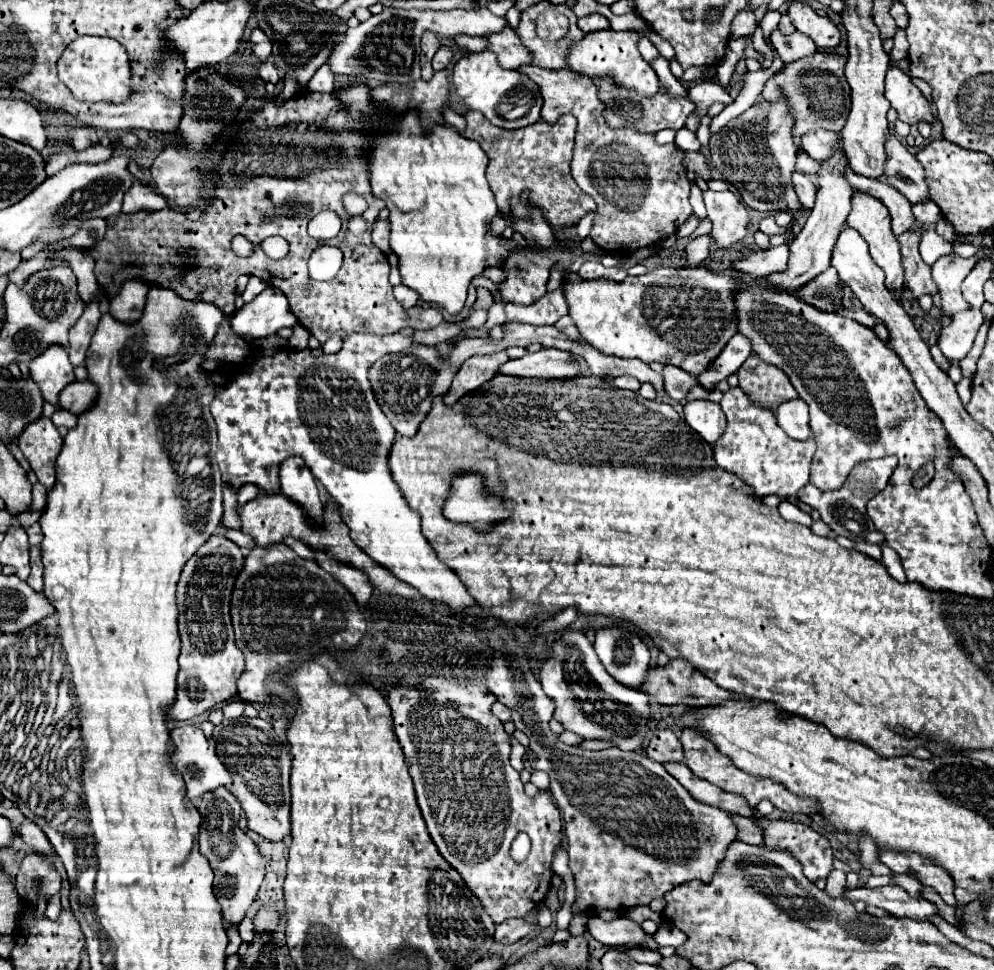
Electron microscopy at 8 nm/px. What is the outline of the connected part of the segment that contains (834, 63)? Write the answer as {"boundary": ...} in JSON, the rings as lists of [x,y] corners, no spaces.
{"boundary":[[[816,51],[814,55],[802,57],[782,69],[784,73],[784,85],[778,85],[778,93],[782,89],[782,95],[788,103],[788,111],[794,117],[792,135],[802,137],[804,133],[816,131],[816,129],[828,129],[828,131],[842,131],[846,121],[846,79],[838,77],[844,75],[846,57],[826,51]]]}

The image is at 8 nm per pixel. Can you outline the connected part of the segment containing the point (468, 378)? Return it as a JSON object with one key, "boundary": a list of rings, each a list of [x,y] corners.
{"boundary":[[[498,351],[492,355],[474,355],[464,361],[464,365],[456,371],[454,383],[448,389],[448,395],[444,395],[444,403],[452,405],[456,403],[462,395],[476,391],[480,385],[490,381],[496,375],[496,369],[508,361],[506,351]]]}

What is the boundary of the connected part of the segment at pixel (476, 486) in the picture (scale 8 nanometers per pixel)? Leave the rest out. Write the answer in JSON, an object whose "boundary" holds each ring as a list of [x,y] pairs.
{"boundary":[[[460,475],[458,479],[454,479],[452,483],[452,493],[446,499],[444,505],[444,517],[456,523],[470,523],[474,525],[478,531],[488,531],[494,523],[502,521],[504,517],[508,517],[510,513],[500,505],[498,497],[488,497],[488,493],[484,493],[482,489],[482,479],[476,475]]]}

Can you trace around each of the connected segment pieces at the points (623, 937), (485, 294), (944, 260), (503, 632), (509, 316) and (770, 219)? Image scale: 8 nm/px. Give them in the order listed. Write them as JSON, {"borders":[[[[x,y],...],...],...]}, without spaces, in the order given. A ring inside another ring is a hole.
{"borders":[[[[592,917],[586,925],[586,929],[590,931],[590,935],[604,943],[604,945],[648,945],[650,949],[656,949],[658,943],[654,941],[654,935],[648,935],[638,923],[624,919],[624,917],[616,917],[612,921],[604,921],[600,917]]],[[[478,289],[478,299],[472,305],[472,311],[478,311],[478,309],[486,309],[488,311],[492,305],[494,305],[494,299],[492,299],[490,291],[488,289]]],[[[950,255],[950,257],[940,257],[932,265],[932,277],[940,289],[940,295],[942,295],[942,319],[940,321],[944,327],[952,323],[952,317],[956,313],[970,307],[960,293],[960,283],[970,273],[974,263],[976,263],[974,257],[962,259],[958,255]]],[[[466,617],[466,621],[482,621],[486,627],[486,639],[498,647],[506,645],[504,651],[494,649],[494,659],[490,661],[488,671],[488,689],[496,695],[498,701],[512,709],[512,721],[516,729],[524,731],[530,737],[530,749],[538,755],[534,769],[542,769],[550,775],[550,793],[564,819],[570,871],[574,873],[576,881],[576,901],[572,903],[572,917],[588,909],[622,911],[638,905],[648,905],[652,899],[662,897],[666,891],[692,879],[708,883],[716,871],[716,863],[724,857],[730,841],[736,839],[738,829],[732,823],[730,813],[694,801],[694,797],[660,763],[650,761],[642,753],[622,751],[618,747],[608,747],[604,751],[562,749],[572,745],[556,741],[556,735],[550,731],[548,723],[552,719],[554,705],[532,673],[528,651],[516,645],[512,629],[500,625],[498,621],[482,617]],[[502,653],[506,653],[508,659],[504,659]]],[[[562,289],[550,291],[538,301],[534,301],[528,307],[504,303],[504,313],[506,321],[516,321],[516,323],[530,323],[530,325],[554,325],[562,315],[566,315],[566,299]]],[[[768,213],[762,221],[760,221],[760,231],[764,231],[766,235],[776,235],[776,233],[782,233],[784,231],[784,227],[780,227],[778,223],[776,223],[776,213]]]]}

